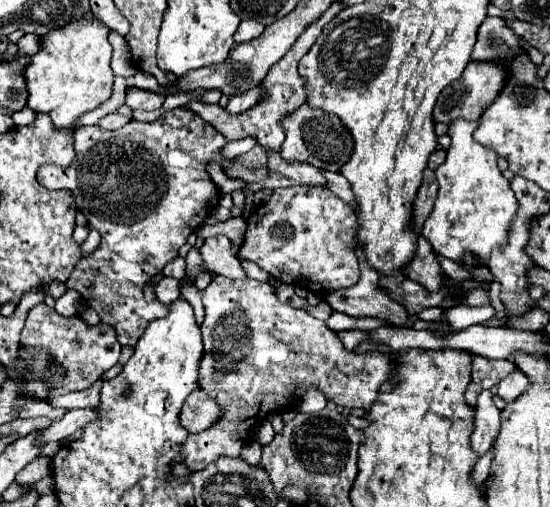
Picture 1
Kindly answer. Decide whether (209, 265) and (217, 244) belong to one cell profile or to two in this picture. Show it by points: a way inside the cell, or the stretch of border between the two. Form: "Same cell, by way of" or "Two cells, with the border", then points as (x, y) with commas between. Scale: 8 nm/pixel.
Same cell, by way of (213, 255)

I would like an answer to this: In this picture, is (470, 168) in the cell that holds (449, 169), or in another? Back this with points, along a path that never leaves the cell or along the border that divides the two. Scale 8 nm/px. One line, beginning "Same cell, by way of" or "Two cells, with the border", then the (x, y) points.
Same cell, by way of (460, 168)

